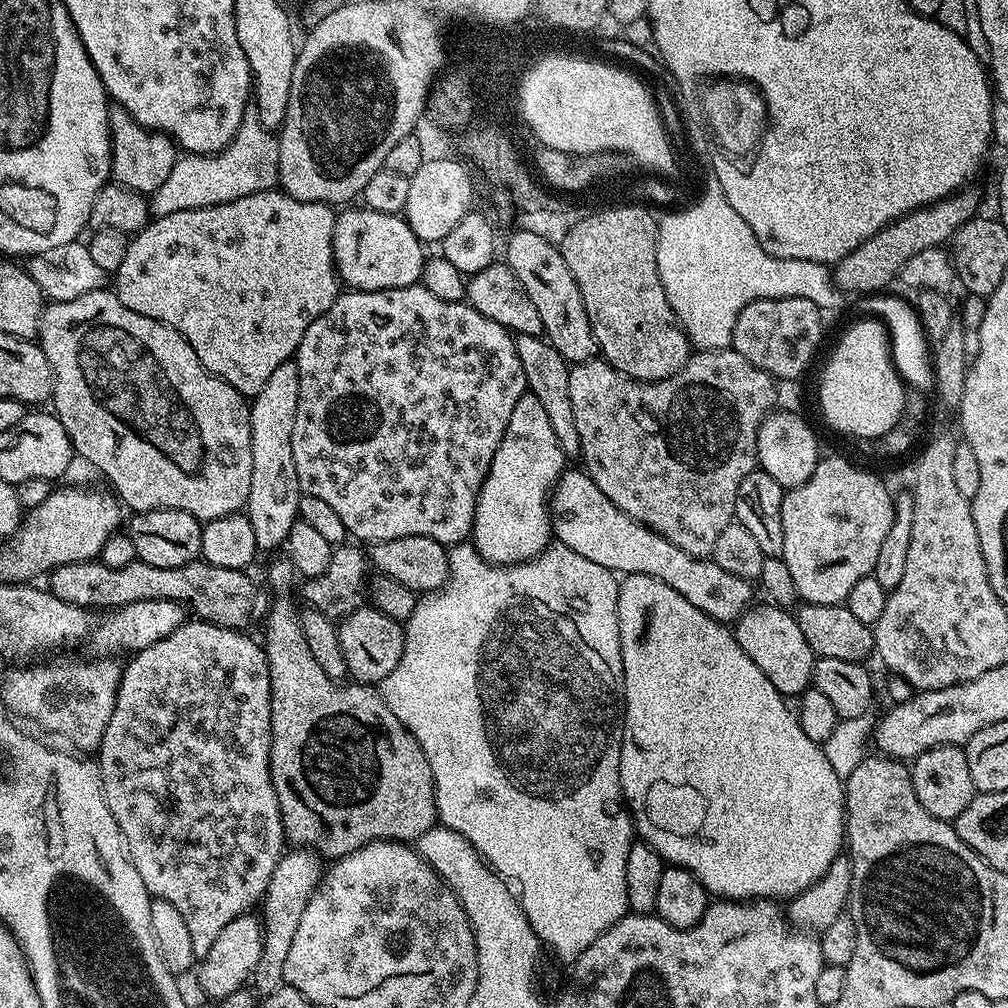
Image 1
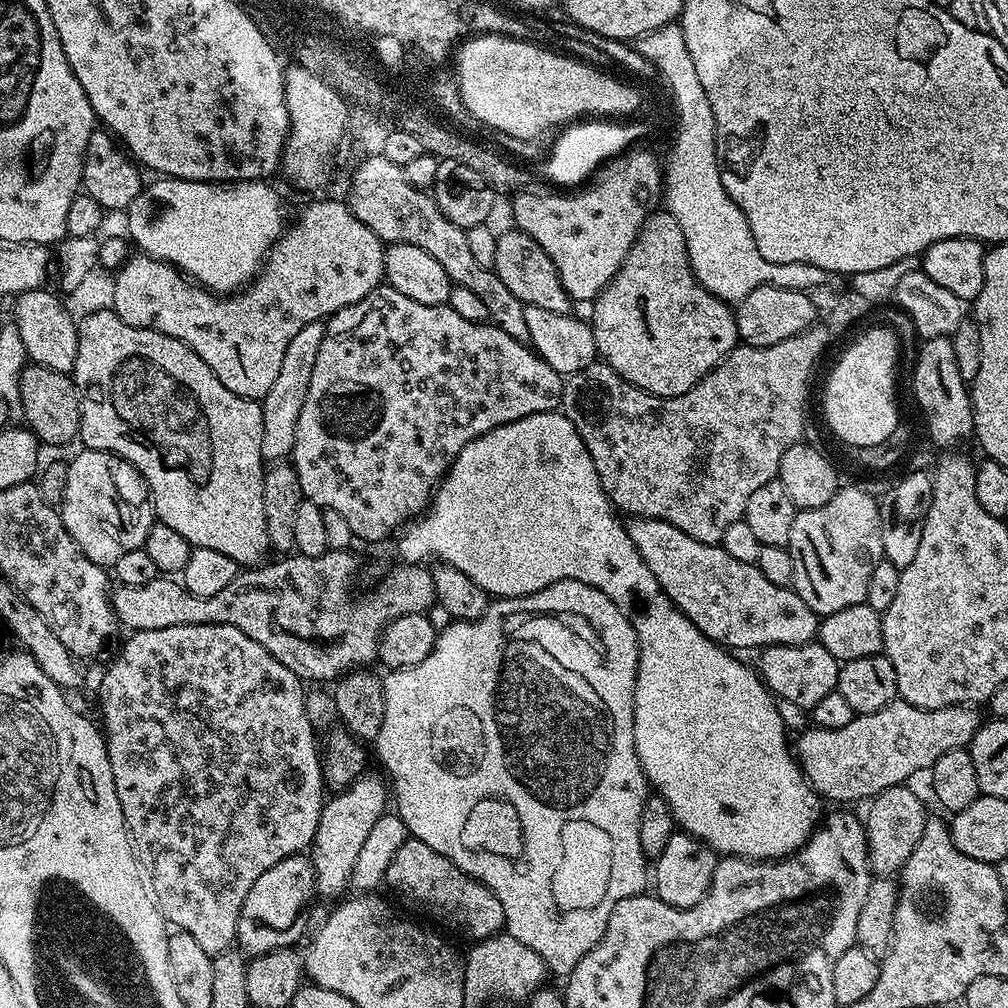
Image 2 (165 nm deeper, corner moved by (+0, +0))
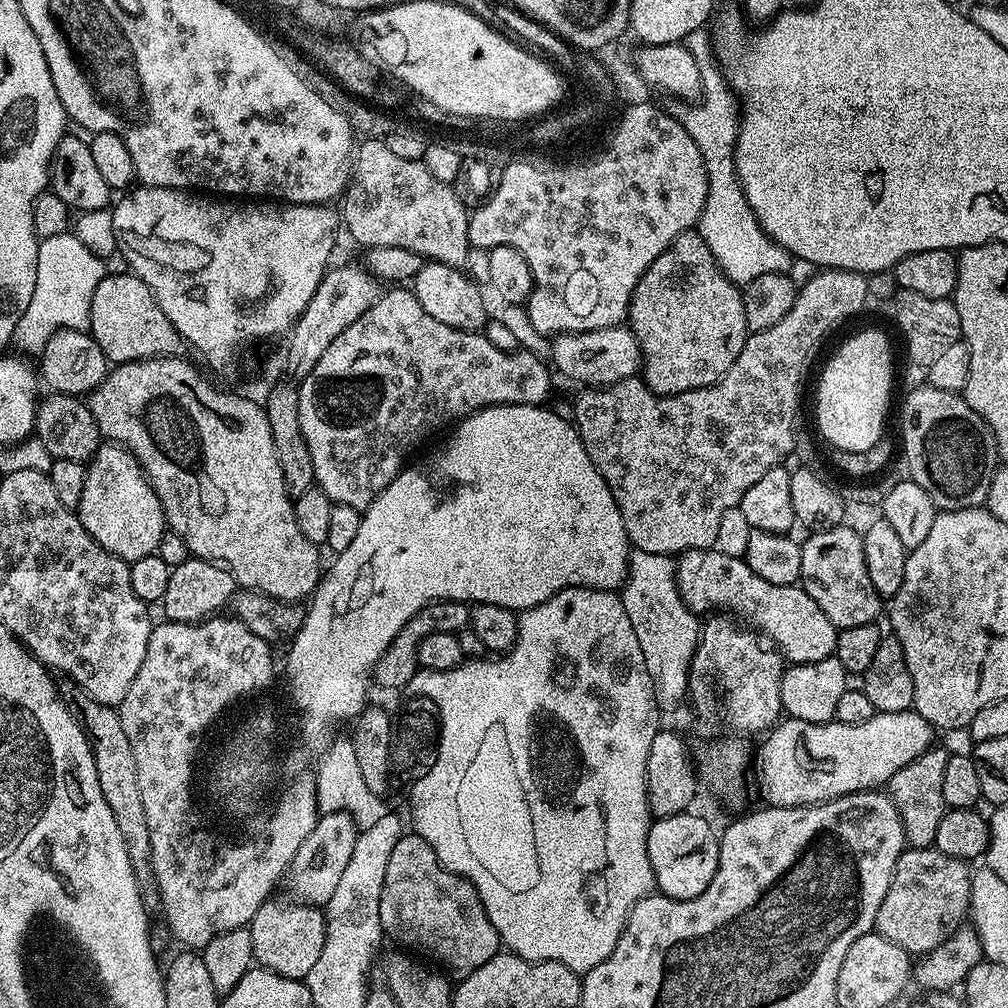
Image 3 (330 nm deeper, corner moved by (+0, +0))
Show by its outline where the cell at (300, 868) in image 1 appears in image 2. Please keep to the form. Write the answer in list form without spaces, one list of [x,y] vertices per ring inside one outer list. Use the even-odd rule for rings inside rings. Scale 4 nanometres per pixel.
[[[364,774],[357,777],[352,784],[340,793],[333,796],[336,797],[329,797],[325,801],[322,814],[319,816],[318,830],[315,832],[313,848],[310,854],[312,867],[315,870],[317,893],[321,897],[324,895],[330,898],[338,895],[344,888],[349,887],[354,864],[358,860],[358,853],[362,850],[362,844],[366,842],[366,837],[370,834],[371,827],[374,826],[375,822],[378,822],[378,818],[385,815],[387,811],[386,798],[388,796],[389,799],[390,794],[389,791],[387,794],[386,786],[380,777],[374,774],[368,776]]]

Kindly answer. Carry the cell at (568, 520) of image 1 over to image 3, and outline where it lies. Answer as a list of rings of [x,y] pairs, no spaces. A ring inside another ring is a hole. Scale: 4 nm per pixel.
[[[715,547],[681,552],[675,566],[677,588],[686,606],[695,614],[712,614],[717,610],[731,614],[737,621],[751,626],[761,637],[767,638],[789,665],[822,662],[835,653],[838,629],[834,622],[830,622],[830,618],[826,618],[826,614],[822,614],[818,602],[814,602],[814,598],[810,598],[810,594],[806,594],[803,587],[796,584],[774,586],[774,582],[758,578],[758,574],[754,574],[754,570],[750,570],[748,563],[741,557],[722,554]]]

